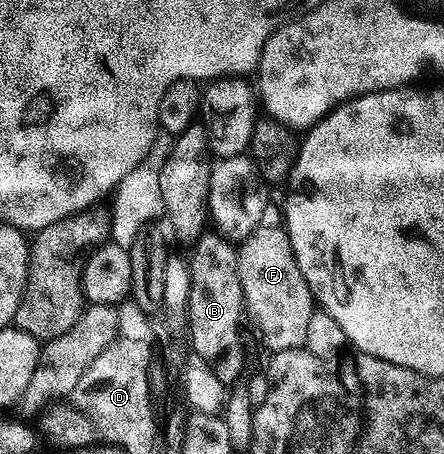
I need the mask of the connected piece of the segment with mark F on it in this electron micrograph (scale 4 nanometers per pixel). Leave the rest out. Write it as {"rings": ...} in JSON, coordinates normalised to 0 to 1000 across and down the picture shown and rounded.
{"rings":[[[583,496],[556,526],[534,537],[536,601],[550,667],[565,689],[581,729],[590,736],[590,756],[601,775],[687,764],[694,742],[694,707],[712,683],[707,650],[667,584],[662,551],[642,498],[599,500]]]}

